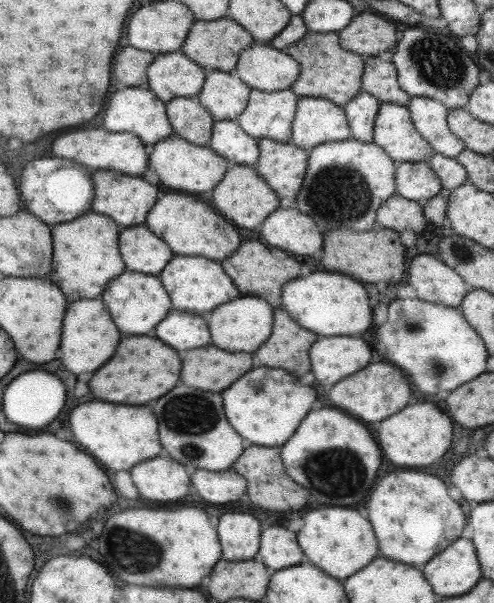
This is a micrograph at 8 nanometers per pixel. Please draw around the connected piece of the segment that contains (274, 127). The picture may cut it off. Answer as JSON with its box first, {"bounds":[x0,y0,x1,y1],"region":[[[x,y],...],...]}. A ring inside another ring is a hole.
{"bounds":[235,88,298,142],"region":[[[290,88],[271,92],[251,89],[246,107],[235,121],[253,138],[289,142],[298,99]]]}

